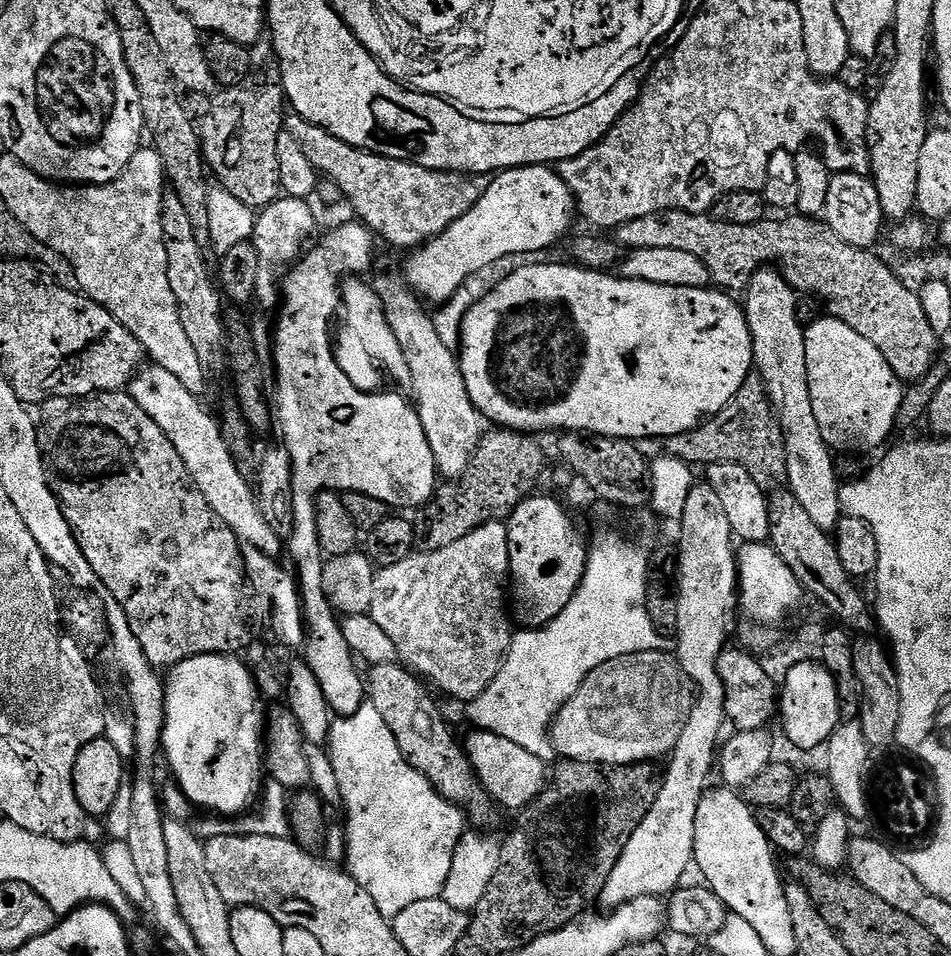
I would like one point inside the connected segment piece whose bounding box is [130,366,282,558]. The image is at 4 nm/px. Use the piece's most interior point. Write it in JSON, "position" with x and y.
{"position":[198,437]}

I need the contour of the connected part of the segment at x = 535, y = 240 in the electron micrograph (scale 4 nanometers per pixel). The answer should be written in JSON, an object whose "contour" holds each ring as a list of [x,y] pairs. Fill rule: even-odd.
{"contour":[[[534,164],[527,168],[509,168],[493,175],[488,182],[488,188],[486,184],[478,202],[474,202],[474,206],[470,206],[470,210],[466,210],[466,214],[458,218],[458,222],[446,226],[442,234],[407,253],[408,261],[404,264],[402,275],[413,292],[423,297],[425,301],[433,300],[433,305],[439,306],[445,300],[449,300],[470,277],[478,274],[478,270],[486,270],[486,266],[498,262],[498,258],[523,257],[524,252],[540,252],[543,248],[558,243],[560,239],[563,241],[573,231],[571,230],[572,212],[574,216],[572,192],[555,167]]]}

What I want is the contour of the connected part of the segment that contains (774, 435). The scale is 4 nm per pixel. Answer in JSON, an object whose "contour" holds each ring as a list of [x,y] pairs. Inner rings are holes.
{"contour":[[[755,370],[718,415],[709,416],[689,432],[667,437],[663,444],[663,451],[667,455],[683,460],[689,466],[734,462],[746,469],[762,486],[769,486],[775,480],[783,481],[788,474],[784,431],[772,406],[772,399],[768,396],[768,388]]]}

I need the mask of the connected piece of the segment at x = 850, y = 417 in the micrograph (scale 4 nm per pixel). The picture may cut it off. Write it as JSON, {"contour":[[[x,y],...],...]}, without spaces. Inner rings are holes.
{"contour":[[[822,316],[805,327],[804,341],[807,381],[810,382],[814,416],[828,447],[840,454],[861,454],[880,447],[894,426],[897,427],[905,393],[903,381],[894,374],[886,358],[882,357],[882,352],[872,342],[836,317]]]}

